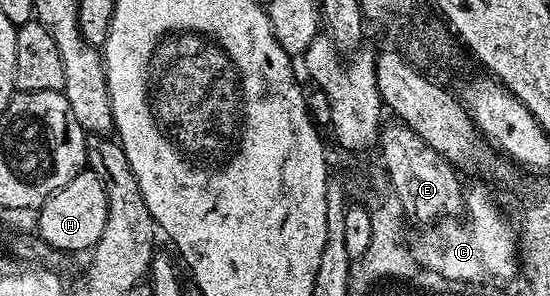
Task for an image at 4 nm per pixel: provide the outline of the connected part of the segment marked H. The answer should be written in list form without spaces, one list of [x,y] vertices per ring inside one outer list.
[[[90,169],[78,171],[64,187],[57,189],[38,208],[39,226],[37,232],[53,249],[62,253],[69,251],[90,252],[95,242],[101,237],[107,220],[107,198],[105,185]]]

